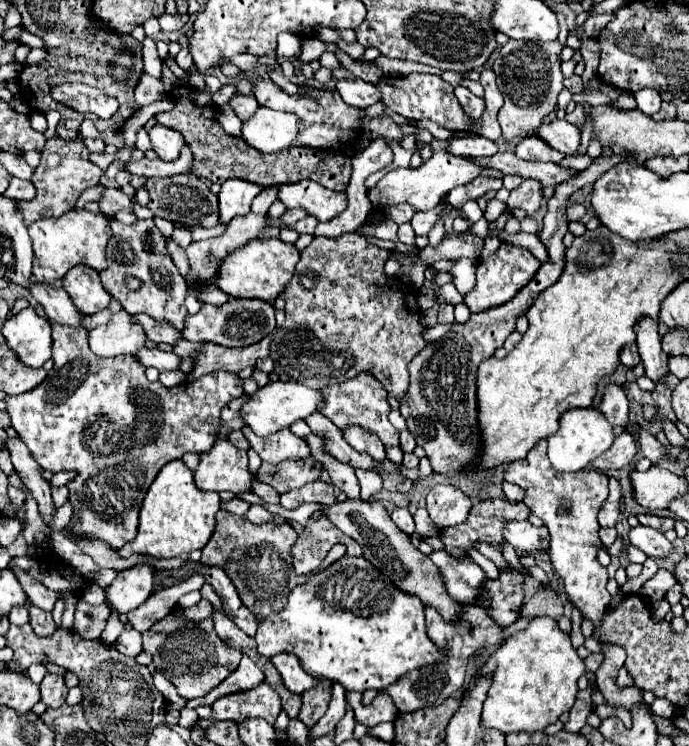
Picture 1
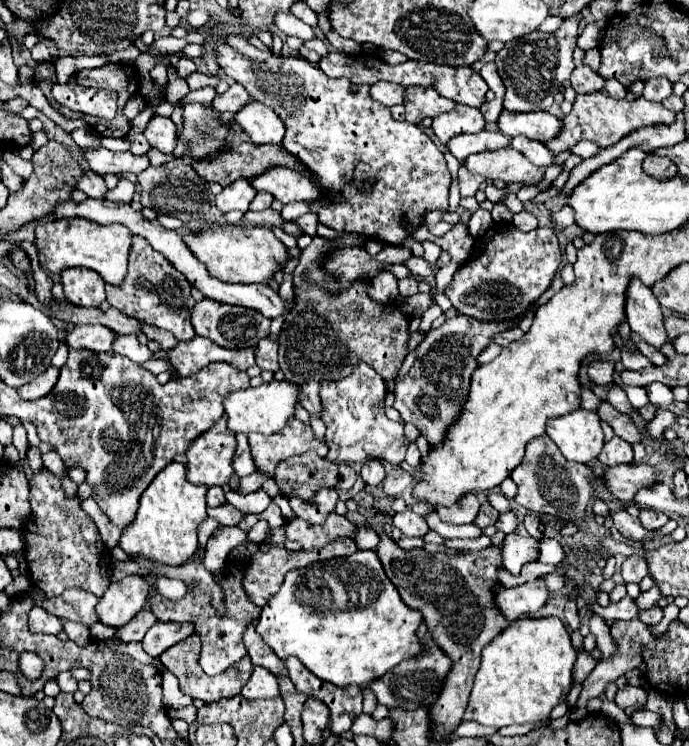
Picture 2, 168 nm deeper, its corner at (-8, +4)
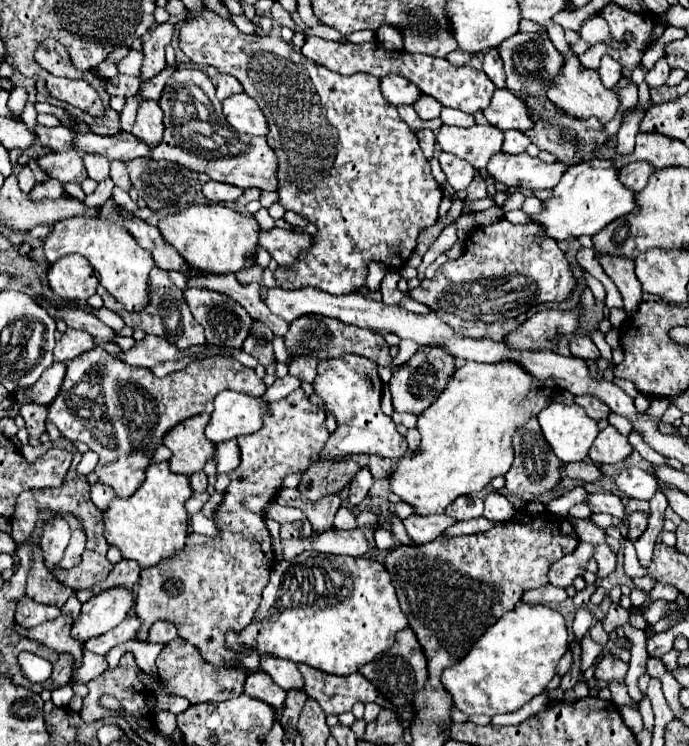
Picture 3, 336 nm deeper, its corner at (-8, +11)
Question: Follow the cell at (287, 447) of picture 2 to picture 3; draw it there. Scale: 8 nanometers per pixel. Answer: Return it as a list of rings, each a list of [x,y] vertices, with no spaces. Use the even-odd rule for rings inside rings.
[[[300,388],[286,398],[272,402],[270,408],[272,408],[272,416],[264,422],[264,426],[258,432],[238,438],[242,462],[230,474],[232,482],[226,488],[224,500],[218,508],[216,520],[214,520],[218,524],[218,528],[222,530],[222,534],[218,538],[190,534],[184,552],[178,552],[174,558],[164,560],[158,566],[142,570],[138,590],[136,590],[136,606],[134,606],[138,618],[142,618],[142,622],[144,622],[144,626],[140,628],[140,634],[138,634],[140,640],[148,640],[148,628],[154,622],[168,620],[168,622],[176,624],[180,637],[190,644],[194,644],[202,652],[202,656],[204,656],[204,660],[208,660],[208,664],[222,666],[228,662],[238,662],[248,670],[258,670],[260,656],[240,656],[238,652],[228,652],[228,648],[224,648],[224,636],[230,630],[242,632],[250,624],[254,612],[260,606],[262,590],[268,584],[268,576],[274,566],[274,552],[272,552],[272,538],[264,524],[264,510],[266,510],[270,498],[274,498],[276,492],[282,488],[282,478],[292,472],[302,472],[304,468],[308,468],[310,458],[314,454],[320,454],[326,440],[330,438],[330,432],[326,428],[326,414],[318,406],[314,406]]]

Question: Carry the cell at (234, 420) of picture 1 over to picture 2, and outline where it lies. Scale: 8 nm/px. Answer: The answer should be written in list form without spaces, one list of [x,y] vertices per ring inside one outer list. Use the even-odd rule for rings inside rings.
[[[224,417],[198,435],[186,449],[186,479],[192,485],[224,485],[234,475],[232,459],[236,451],[234,435],[228,435]]]

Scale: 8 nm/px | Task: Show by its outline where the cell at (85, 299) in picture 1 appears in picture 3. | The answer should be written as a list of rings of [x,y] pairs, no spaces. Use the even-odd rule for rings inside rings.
[[[68,254],[54,262],[48,270],[48,284],[60,298],[72,300],[88,300],[100,286],[94,268],[90,268],[88,260],[78,254]]]

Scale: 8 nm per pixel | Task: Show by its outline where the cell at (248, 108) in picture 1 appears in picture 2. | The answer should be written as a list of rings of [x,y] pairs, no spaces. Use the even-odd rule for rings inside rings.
[[[232,83],[226,93],[214,97],[212,104],[213,107],[216,107],[216,111],[220,113],[236,113],[236,111],[240,111],[240,107],[244,107],[244,103],[248,103],[248,101],[250,101],[248,91],[246,91],[240,83]]]

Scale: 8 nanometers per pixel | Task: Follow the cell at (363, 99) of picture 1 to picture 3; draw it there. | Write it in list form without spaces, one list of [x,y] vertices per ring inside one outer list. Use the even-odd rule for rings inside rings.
[[[396,74],[382,76],[380,78],[380,90],[382,90],[384,98],[394,106],[398,106],[398,104],[414,104],[416,98],[420,96],[420,90],[412,82],[408,82],[402,76],[396,76]]]

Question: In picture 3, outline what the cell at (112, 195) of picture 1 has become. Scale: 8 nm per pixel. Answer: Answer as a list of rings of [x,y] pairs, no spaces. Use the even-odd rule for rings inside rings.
[[[50,152],[38,158],[38,164],[46,170],[50,178],[60,182],[82,184],[88,178],[84,162],[76,152]]]

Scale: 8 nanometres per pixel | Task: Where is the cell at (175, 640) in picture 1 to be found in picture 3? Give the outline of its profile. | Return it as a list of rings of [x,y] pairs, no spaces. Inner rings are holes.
[[[176,638],[168,642],[162,652],[156,658],[158,666],[158,676],[170,686],[172,694],[184,696],[190,700],[190,704],[200,704],[200,702],[222,702],[234,696],[242,694],[244,682],[246,682],[246,670],[242,668],[216,668],[204,662],[198,654],[198,648],[188,644],[184,638]]]

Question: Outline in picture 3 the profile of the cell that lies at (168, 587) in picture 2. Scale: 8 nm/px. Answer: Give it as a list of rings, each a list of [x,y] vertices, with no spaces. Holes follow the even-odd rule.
[[[168,462],[150,464],[146,480],[136,494],[128,500],[114,498],[110,508],[104,512],[104,536],[108,544],[120,548],[124,558],[136,560],[142,568],[150,568],[160,564],[160,560],[172,558],[176,552],[184,550],[186,544],[190,516],[184,504],[192,494],[190,480],[182,474],[170,472]]]

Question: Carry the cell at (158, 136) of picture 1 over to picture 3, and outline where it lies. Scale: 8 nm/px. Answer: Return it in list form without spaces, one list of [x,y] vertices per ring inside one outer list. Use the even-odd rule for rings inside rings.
[[[144,100],[138,108],[136,124],[132,128],[132,134],[140,140],[144,140],[148,146],[156,146],[162,140],[164,134],[164,112],[160,112],[158,102]]]

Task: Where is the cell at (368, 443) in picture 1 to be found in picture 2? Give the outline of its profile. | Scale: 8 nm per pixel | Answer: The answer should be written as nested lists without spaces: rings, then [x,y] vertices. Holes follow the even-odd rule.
[[[370,459],[364,463],[362,471],[360,471],[360,479],[364,481],[364,485],[380,485],[380,481],[384,479],[384,467],[380,465],[378,459]]]

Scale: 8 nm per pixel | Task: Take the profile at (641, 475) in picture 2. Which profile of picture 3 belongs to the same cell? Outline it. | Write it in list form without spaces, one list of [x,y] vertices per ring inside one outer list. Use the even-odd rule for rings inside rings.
[[[574,462],[574,464],[564,464],[564,474],[574,480],[582,482],[596,482],[604,476],[602,468],[592,464],[592,462]]]

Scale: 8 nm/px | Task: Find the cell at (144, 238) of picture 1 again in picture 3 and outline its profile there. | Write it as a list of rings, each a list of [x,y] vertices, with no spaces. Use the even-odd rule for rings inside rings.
[[[154,264],[152,272],[150,272],[150,278],[148,278],[148,290],[150,290],[150,302],[144,310],[140,312],[128,312],[124,308],[120,308],[120,302],[116,298],[112,298],[108,294],[106,288],[98,288],[98,294],[102,296],[104,300],[104,306],[114,310],[116,314],[120,314],[126,322],[126,326],[132,326],[132,328],[140,328],[144,330],[146,334],[154,334],[154,336],[162,336],[166,338],[168,342],[174,342],[178,348],[188,348],[188,346],[194,346],[194,344],[204,344],[204,328],[192,318],[190,314],[190,308],[188,308],[188,302],[184,300],[184,292],[180,288],[174,286],[172,278],[168,276],[168,270],[162,270]]]

